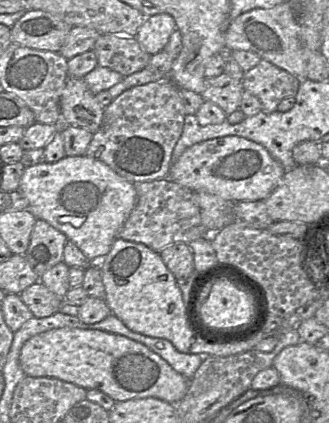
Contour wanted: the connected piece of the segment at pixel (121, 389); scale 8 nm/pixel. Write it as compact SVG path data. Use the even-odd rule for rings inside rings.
M76 327L54 328L32 336L21 348L19 363L26 376L53 377L87 390L100 390L115 402L154 397L177 404L190 380L140 342L121 334Z

